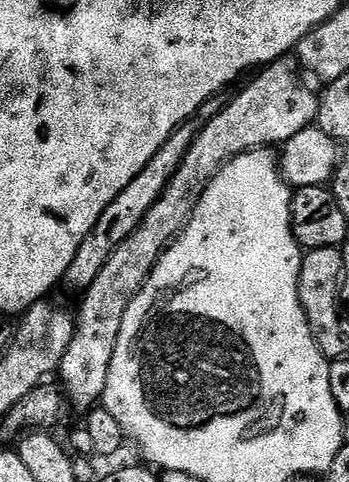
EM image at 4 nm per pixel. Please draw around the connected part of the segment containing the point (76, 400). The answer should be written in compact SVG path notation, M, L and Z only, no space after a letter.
M280 60L262 67L252 77L256 78L232 102L228 101L213 120L200 125L199 135L193 140L189 152L185 152L185 160L181 160L179 170L173 180L169 180L165 192L161 192L157 202L149 212L145 212L145 218L137 228L133 228L129 240L121 240L117 252L113 252L105 268L101 268L101 276L97 276L82 295L83 303L75 318L73 340L69 348L65 348L65 356L57 371L58 377L63 377L61 390L70 409L72 406L75 410L87 412L102 399L125 312L139 289L147 283L147 277L159 263L160 256L186 226L195 207L200 205L201 192L208 189L215 173L227 162L251 150L282 147L284 142L318 119L320 95L299 83L296 67L292 66L287 60Z

